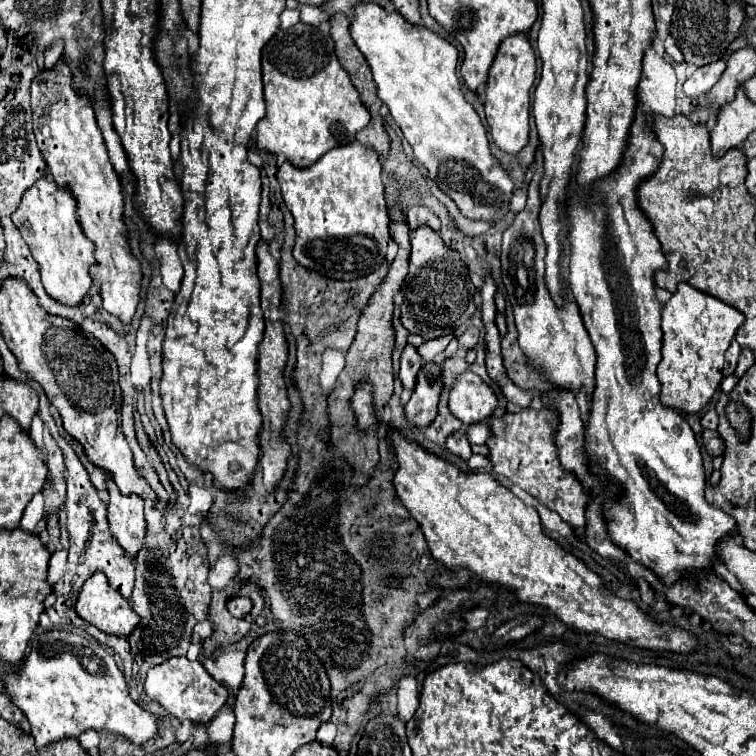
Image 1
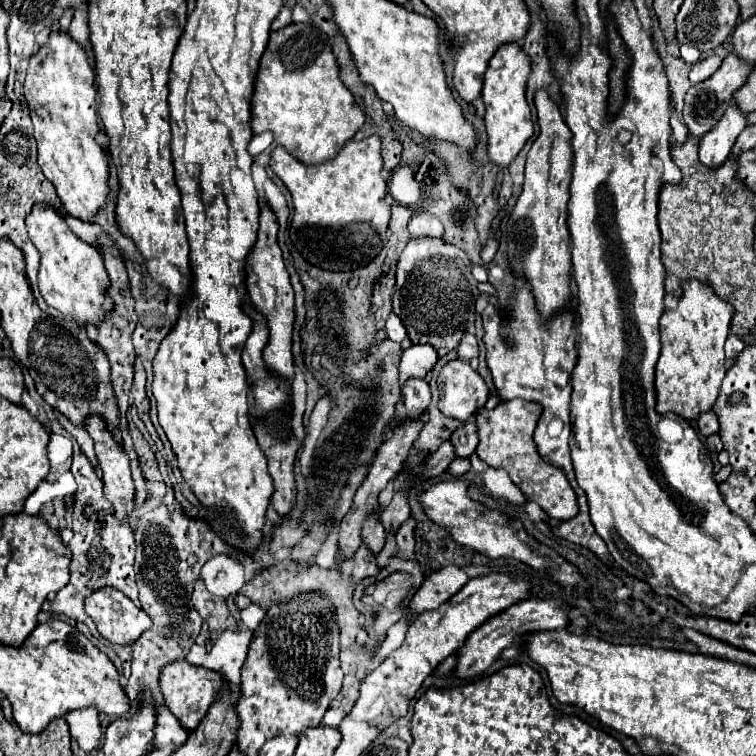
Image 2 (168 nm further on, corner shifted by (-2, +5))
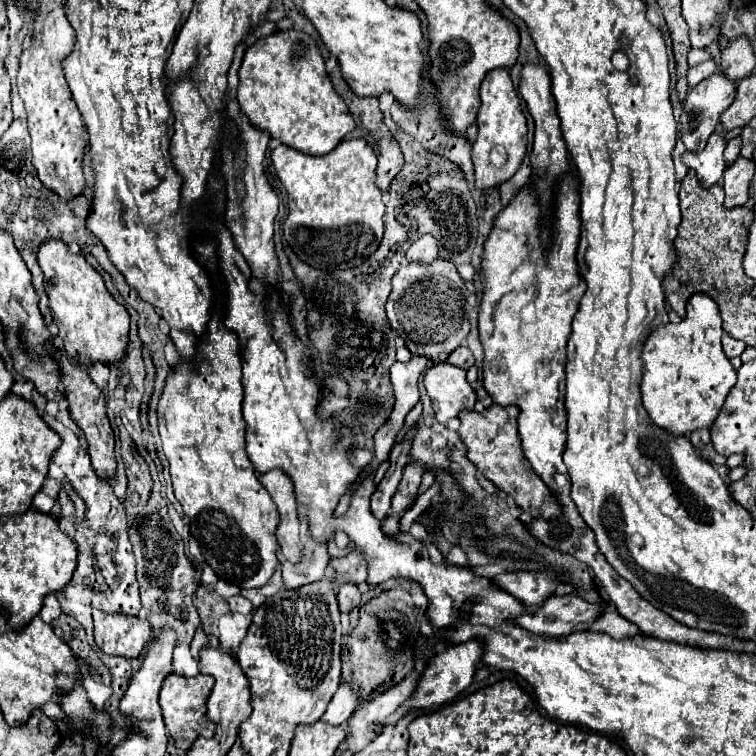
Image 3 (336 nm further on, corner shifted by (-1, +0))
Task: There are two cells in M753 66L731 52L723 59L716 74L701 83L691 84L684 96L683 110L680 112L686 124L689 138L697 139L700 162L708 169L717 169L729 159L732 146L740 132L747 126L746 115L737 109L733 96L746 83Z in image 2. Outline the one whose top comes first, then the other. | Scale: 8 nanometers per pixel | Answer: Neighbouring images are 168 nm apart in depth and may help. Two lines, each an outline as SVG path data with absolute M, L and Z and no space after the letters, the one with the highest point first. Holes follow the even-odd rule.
M731 52L723 59L715 75L701 83L691 84L683 99L683 110L679 114L682 117L683 124L686 124L689 138L699 140L710 129L713 129L715 123L722 118L728 105L733 103L735 91L740 89L743 83L746 83L752 69L751 63L740 59L735 53Z
M730 103L720 121L717 121L698 142L700 162L708 169L717 169L729 159L732 146L740 132L747 126L746 115Z

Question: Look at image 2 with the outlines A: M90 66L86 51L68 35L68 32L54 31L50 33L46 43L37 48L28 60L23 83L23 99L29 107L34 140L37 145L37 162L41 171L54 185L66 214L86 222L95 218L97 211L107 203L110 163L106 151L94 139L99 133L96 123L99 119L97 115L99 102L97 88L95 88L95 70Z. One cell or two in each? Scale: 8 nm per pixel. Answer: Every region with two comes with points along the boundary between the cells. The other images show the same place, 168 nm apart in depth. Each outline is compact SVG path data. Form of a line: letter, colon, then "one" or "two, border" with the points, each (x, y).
A: one

